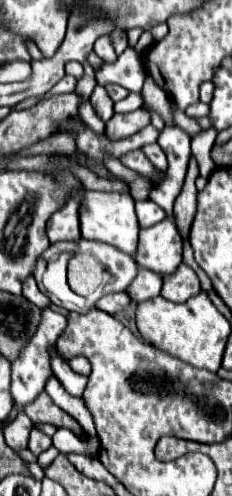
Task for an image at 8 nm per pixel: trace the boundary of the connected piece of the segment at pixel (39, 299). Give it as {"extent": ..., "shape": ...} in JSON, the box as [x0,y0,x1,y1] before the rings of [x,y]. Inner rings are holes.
{"extent":[23,277,51,307],"shape":[[[29,277],[29,279],[25,281],[25,285],[23,285],[23,295],[25,295],[31,303],[35,303],[37,307],[51,307],[51,301],[39,291],[37,281],[35,281],[33,277]]]}

